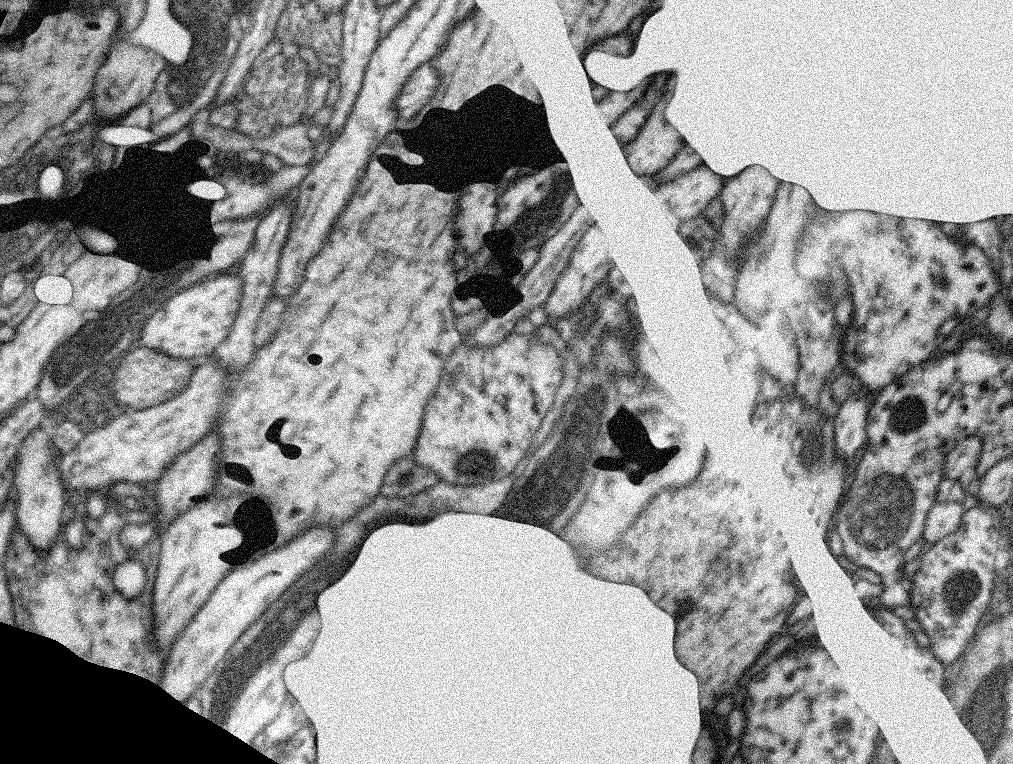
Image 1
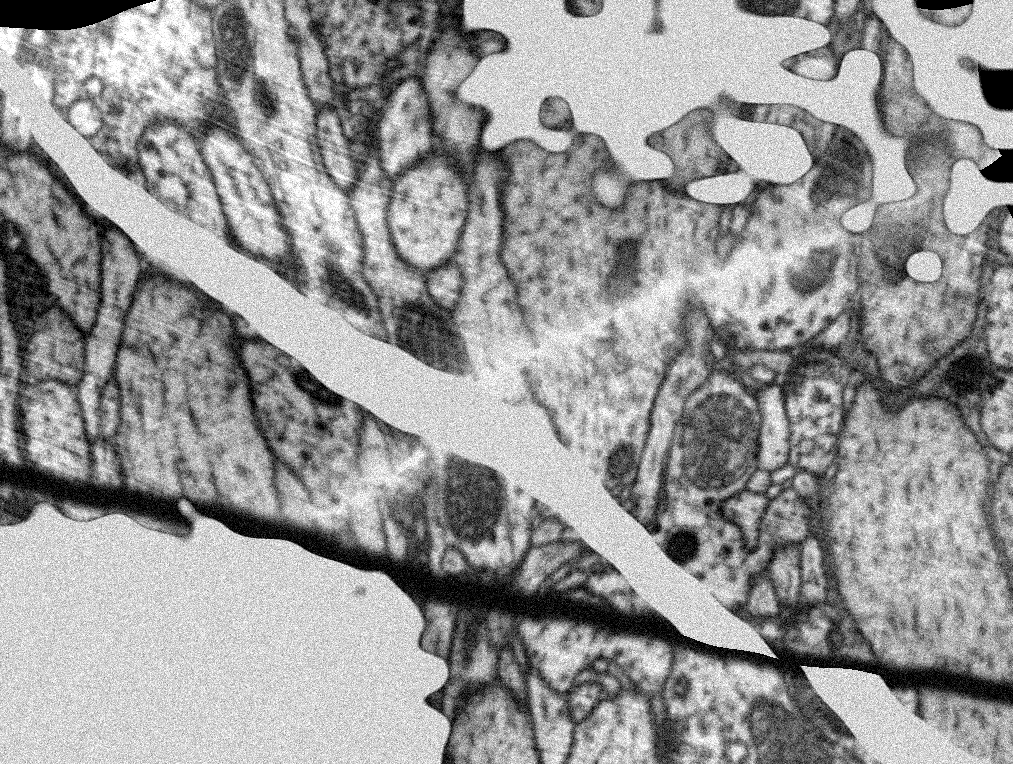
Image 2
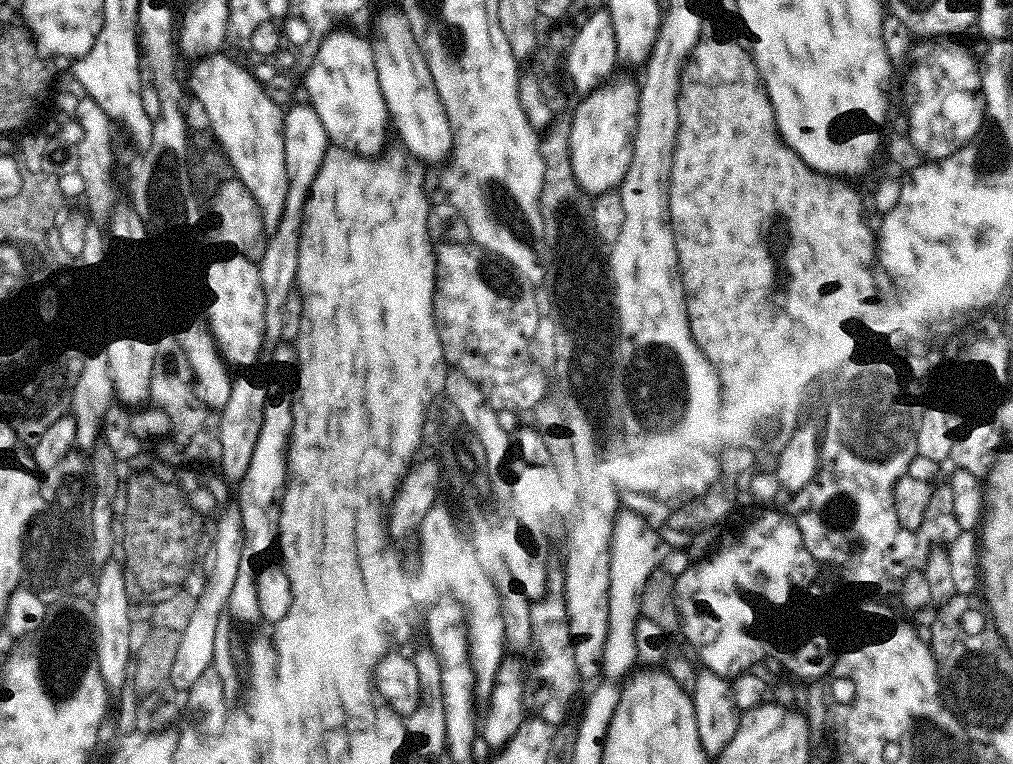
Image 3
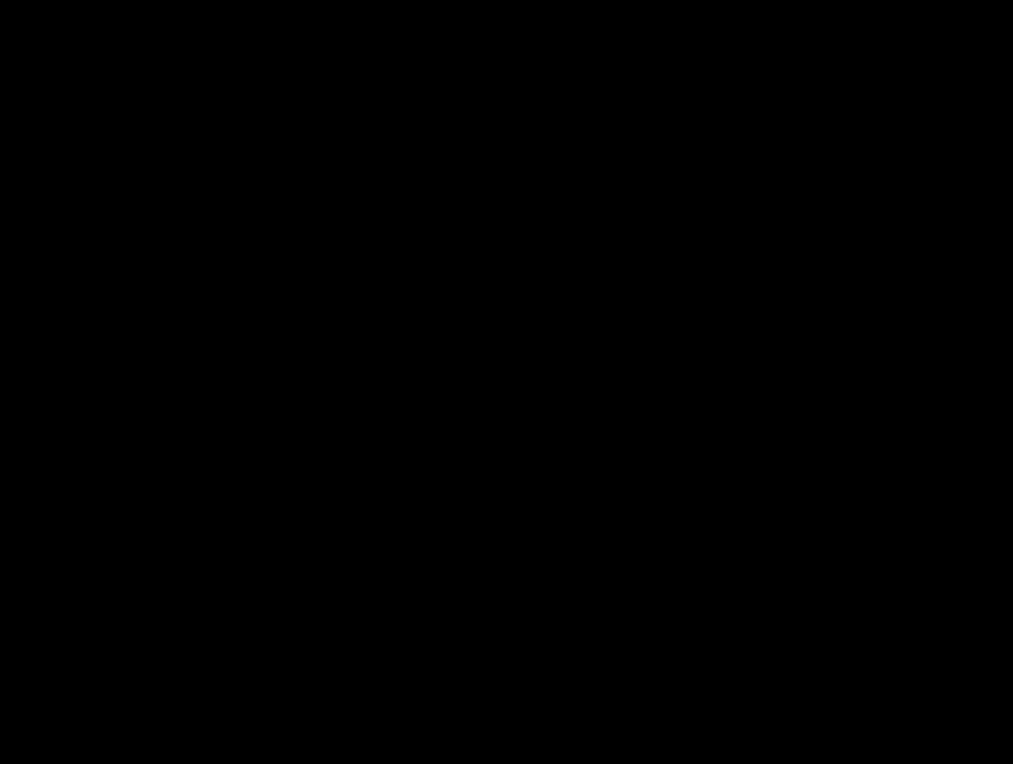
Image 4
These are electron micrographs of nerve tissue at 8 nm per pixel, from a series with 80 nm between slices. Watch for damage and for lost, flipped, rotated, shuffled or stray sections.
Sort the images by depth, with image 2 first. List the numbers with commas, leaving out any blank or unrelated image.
2, 3, 1

